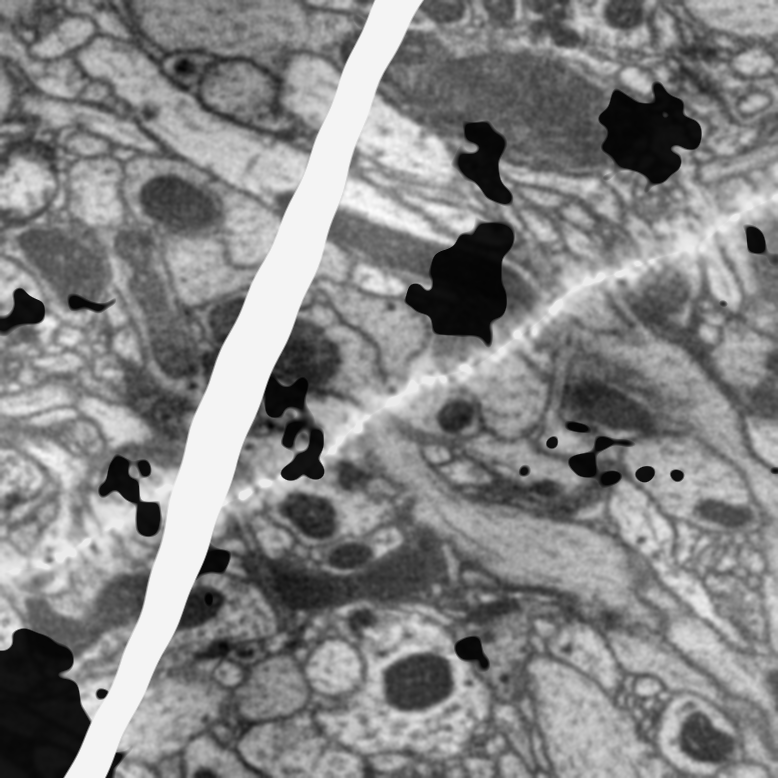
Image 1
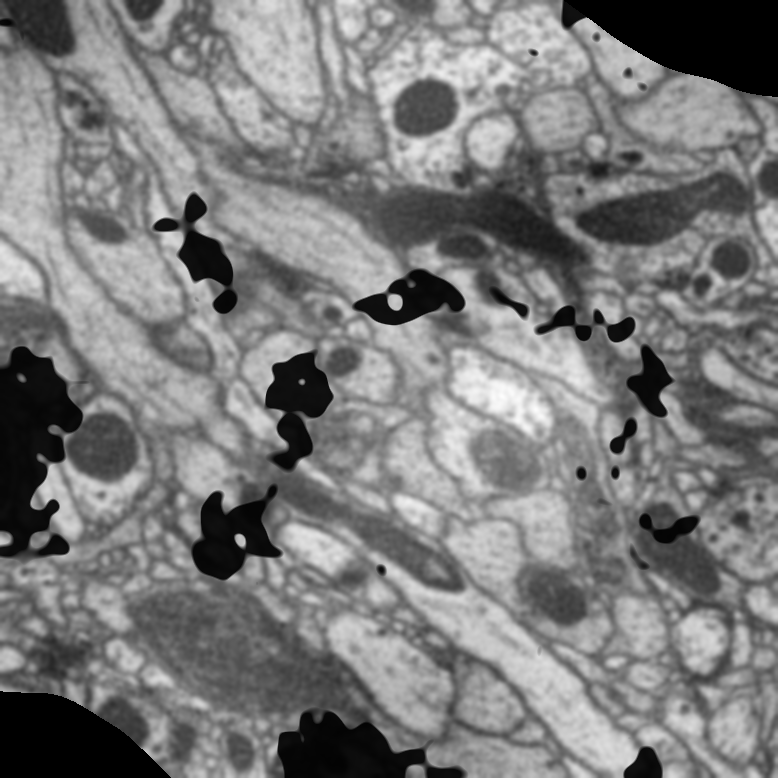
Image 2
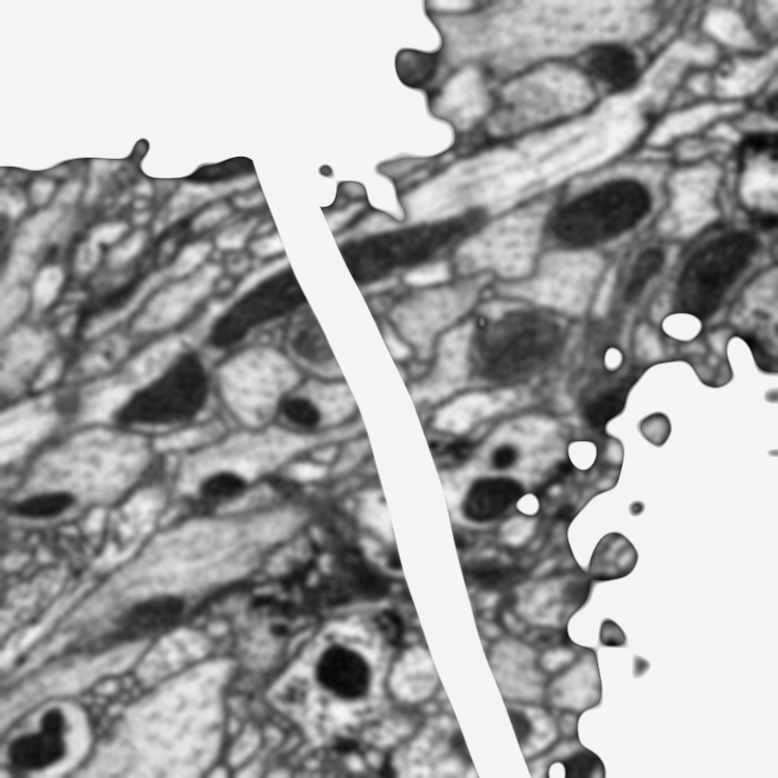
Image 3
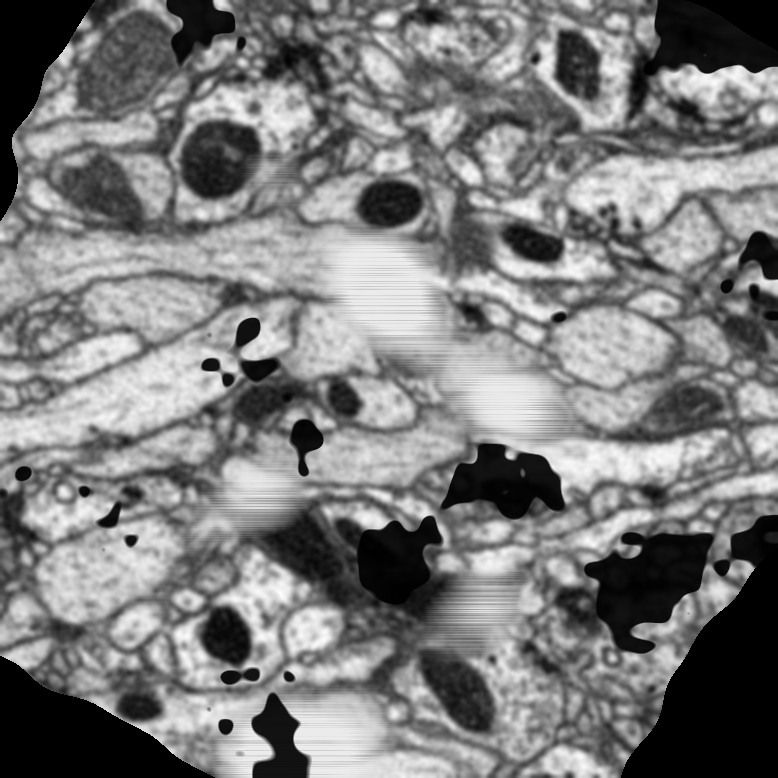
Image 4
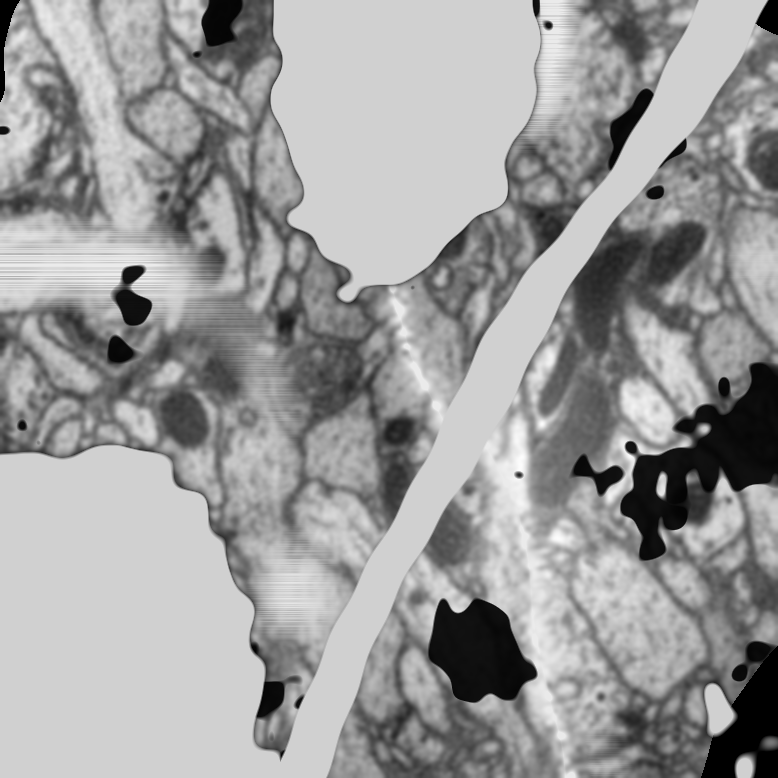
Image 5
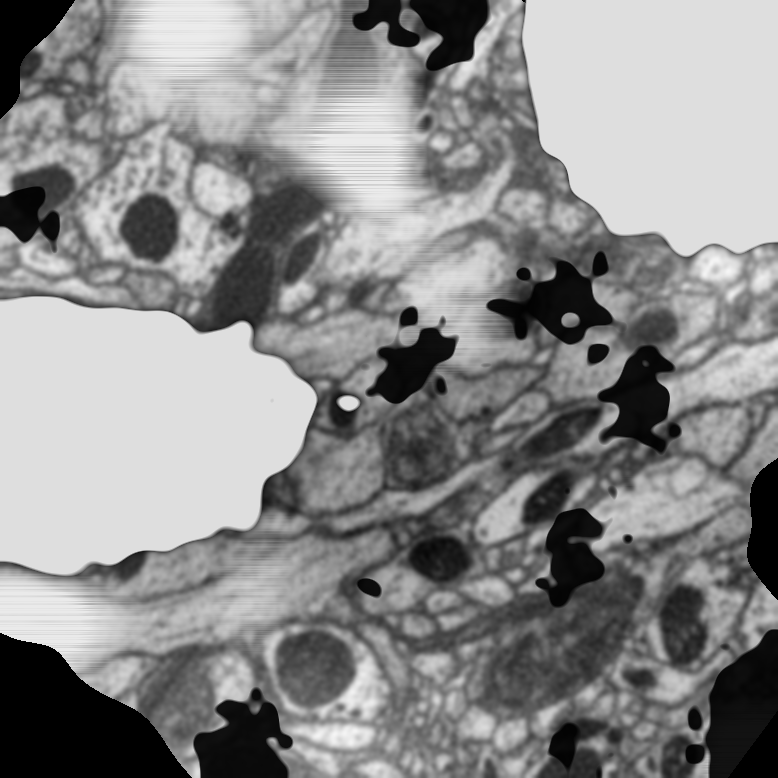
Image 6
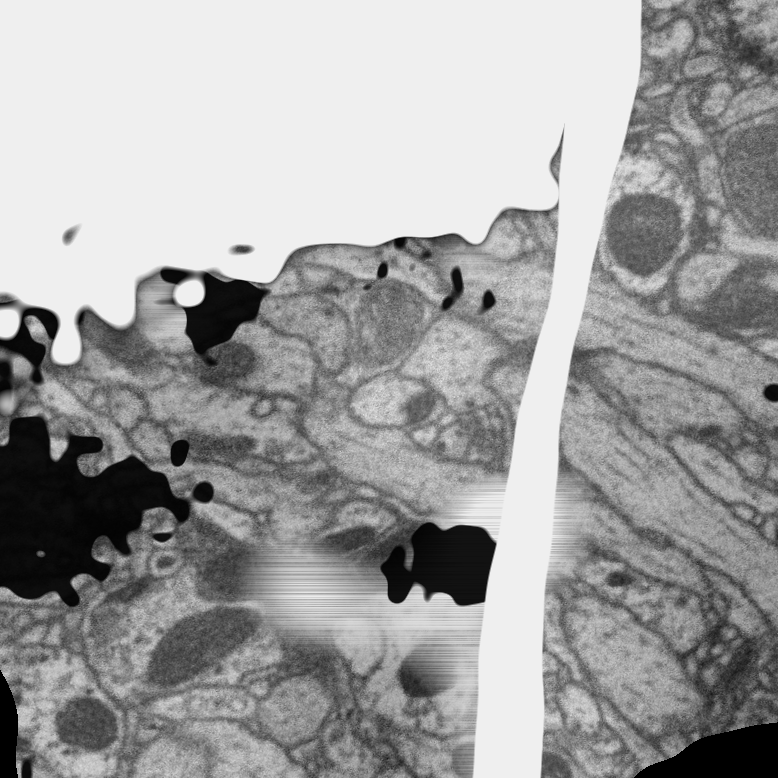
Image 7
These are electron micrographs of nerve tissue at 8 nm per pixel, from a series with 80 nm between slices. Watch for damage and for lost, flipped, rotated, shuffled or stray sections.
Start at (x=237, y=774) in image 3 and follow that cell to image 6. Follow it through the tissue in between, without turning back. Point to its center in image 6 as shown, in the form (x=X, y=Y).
(x=45, y=254)

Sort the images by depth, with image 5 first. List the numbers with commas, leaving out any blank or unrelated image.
5, 4, 7, 6, 2, 1, 3

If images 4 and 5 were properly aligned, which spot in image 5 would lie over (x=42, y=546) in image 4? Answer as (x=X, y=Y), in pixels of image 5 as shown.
(x=632, y=702)

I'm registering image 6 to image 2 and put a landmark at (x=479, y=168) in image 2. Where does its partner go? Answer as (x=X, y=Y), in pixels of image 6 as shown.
(x=230, y=209)

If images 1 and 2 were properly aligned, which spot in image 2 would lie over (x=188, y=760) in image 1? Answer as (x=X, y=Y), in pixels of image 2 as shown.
(x=649, y=68)

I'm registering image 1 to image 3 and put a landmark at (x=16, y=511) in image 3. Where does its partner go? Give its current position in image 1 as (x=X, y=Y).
(x=766, y=521)

